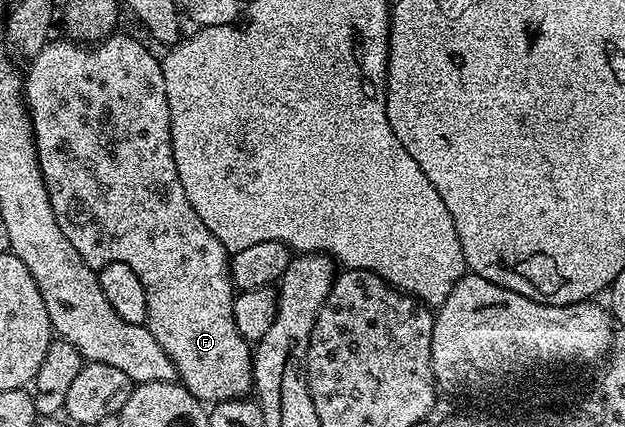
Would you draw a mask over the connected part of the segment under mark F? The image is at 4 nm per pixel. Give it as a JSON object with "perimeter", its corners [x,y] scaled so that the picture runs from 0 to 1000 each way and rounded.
{"perimeter":[[[195,75],[178,77],[149,110],[110,91],[75,94],[72,110],[46,145],[48,164],[40,164],[38,234],[48,269],[48,295],[54,302],[54,337],[61,342],[61,379],[70,410],[77,466],[83,475],[90,522],[96,522],[96,541],[109,550],[115,578],[128,588],[128,597],[147,628],[160,635],[173,616],[205,616],[205,625],[218,635],[224,663],[230,663],[234,674],[234,707],[240,721],[238,740],[243,745],[250,803],[256,803],[269,841],[275,841],[283,890],[290,902],[325,944],[379,939],[392,932],[406,909],[406,831],[402,801],[394,799],[390,785],[384,785],[384,775],[378,775],[378,756],[371,747],[378,674],[365,637],[365,595],[352,560],[346,560],[346,550],[339,550],[339,541],[326,532],[326,513],[314,504],[307,475],[301,475],[301,457],[294,457],[294,429],[285,424],[278,347],[272,323],[269,213],[262,213],[258,141],[240,126],[237,108],[226,105],[218,89]]]}

